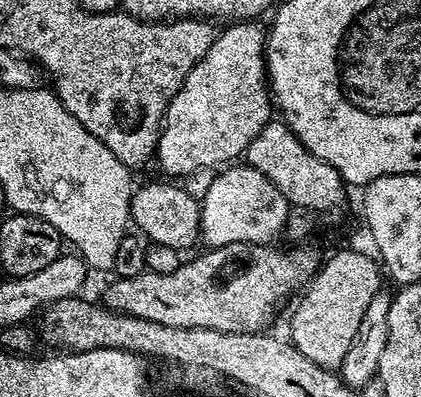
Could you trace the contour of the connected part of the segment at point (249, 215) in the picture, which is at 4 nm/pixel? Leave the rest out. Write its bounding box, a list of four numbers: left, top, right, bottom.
[199,163,288,247]

